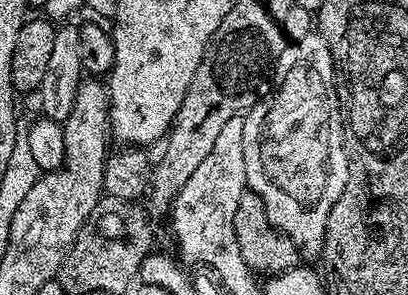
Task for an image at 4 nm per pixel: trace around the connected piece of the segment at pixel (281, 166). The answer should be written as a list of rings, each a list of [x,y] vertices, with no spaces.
[[[318,32],[304,36],[299,42],[290,42],[275,65],[272,89],[259,97],[258,103],[243,117],[244,176],[249,193],[260,196],[268,220],[296,244],[302,256],[321,255],[332,204],[340,200],[340,192],[344,192],[348,180],[350,162],[346,159],[344,110],[338,107],[338,86],[334,83],[336,58],[330,55],[330,45]]]

